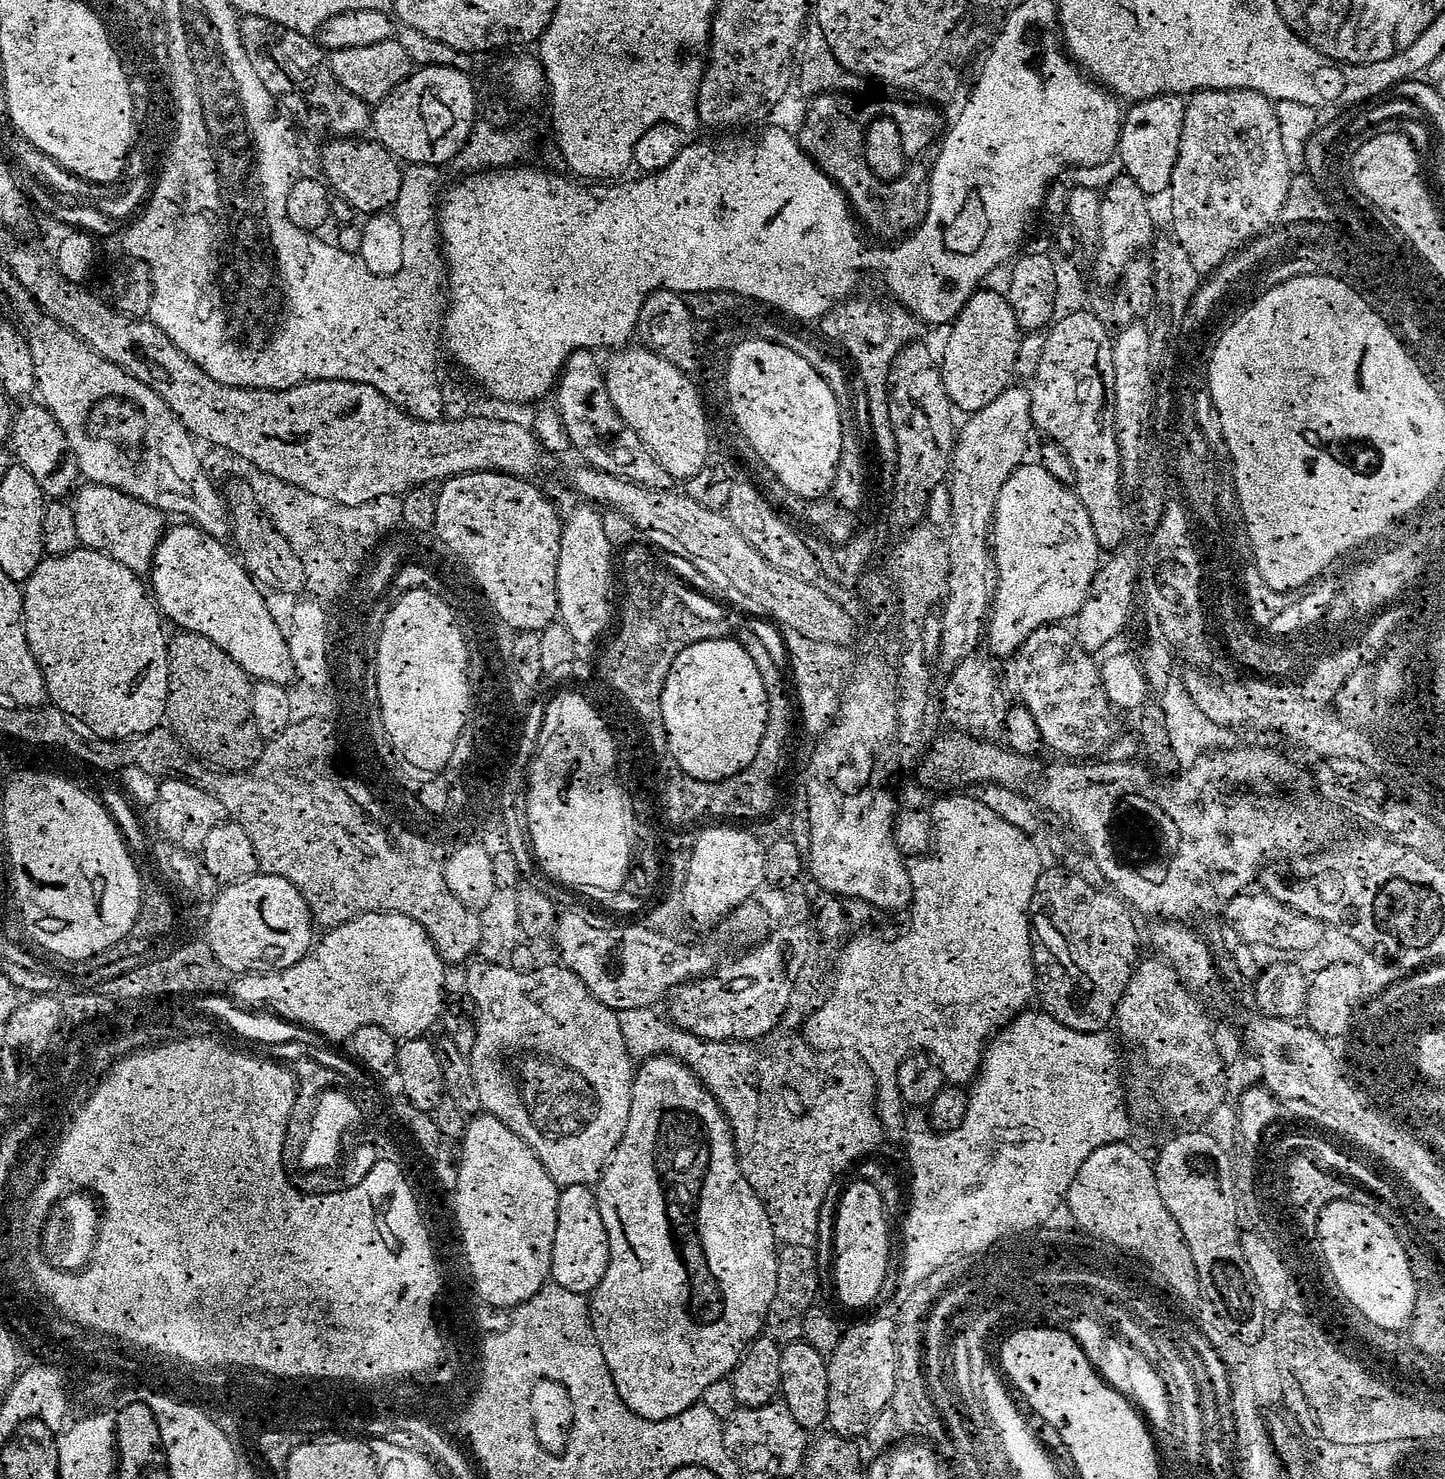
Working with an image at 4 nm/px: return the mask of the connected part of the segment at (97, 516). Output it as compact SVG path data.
M91 482L81 483L72 504L74 526L78 526L78 538L85 548L106 554L126 566L126 570L144 578L152 571L152 559L161 536L166 531L165 513L146 502L136 500L116 488Z

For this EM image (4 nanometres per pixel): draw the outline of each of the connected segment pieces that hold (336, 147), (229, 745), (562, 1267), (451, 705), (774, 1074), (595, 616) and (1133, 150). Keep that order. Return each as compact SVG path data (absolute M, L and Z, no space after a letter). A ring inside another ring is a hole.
M332 138L327 141L329 144L320 152L320 168L323 179L329 189L335 195L346 198L350 206L355 208L357 213L371 214L391 209L395 200L401 199L400 187L402 186L401 161L397 160L392 153L386 151L384 147L372 138Z
M181 631L180 636L168 640L168 710L167 719L172 719L170 728L185 744L189 752L203 758L209 765L224 770L247 770L264 752L265 739L254 726L254 714L250 710L253 681L248 673L238 666L214 642L197 632Z
M589 1185L563 1186L558 1198L558 1222L554 1226L551 1279L566 1290L595 1292L608 1265L608 1235L602 1226L596 1193Z
M418 587L401 591L384 616L374 661L376 699L379 700L384 733L396 755L410 766L439 773L449 767L455 743L470 717L473 696L468 677L468 645L462 642L456 615L447 599Z
M802 1026L796 1027L795 1032L779 1032L780 1031L777 1031L775 1034L769 1034L763 1037L762 1042L766 1044L764 1056L757 1058L757 1063L754 1068L745 1067L742 1072L744 1085L749 1087L750 1091L753 1092L753 1096L756 1096L758 1106L761 1109L757 1121L754 1122L754 1130L747 1133L746 1139L748 1139L748 1146L744 1147L743 1145L738 1152L740 1173L746 1177L748 1184L756 1192L757 1196L764 1201L764 1206L768 1209L768 1217L772 1223L772 1229L774 1230L777 1241L779 1241L781 1245L790 1244L792 1246L815 1248L819 1207L822 1206L823 1196L826 1194L827 1188L833 1184L837 1179L836 1175L838 1175L847 1164L854 1163L853 1165L855 1165L861 1158L875 1153L872 1151L884 1140L884 1120L879 1116L881 1113L878 1111L872 1071L864 1067L860 1058L856 1057L851 1052L851 1049L841 1043L830 1043L824 1048L815 1049L806 1040L805 1030Z
M573 507L560 529L556 567L556 596L559 621L573 635L578 646L594 641L610 614L608 584L612 576L614 550L602 534L602 515L595 507ZM596 511L596 512L595 512Z
M1161 94L1148 100L1137 100L1123 113L1120 126L1118 160L1124 163L1123 171L1144 192L1145 197L1164 194L1172 187L1174 162L1182 138L1182 118L1185 97L1180 94Z

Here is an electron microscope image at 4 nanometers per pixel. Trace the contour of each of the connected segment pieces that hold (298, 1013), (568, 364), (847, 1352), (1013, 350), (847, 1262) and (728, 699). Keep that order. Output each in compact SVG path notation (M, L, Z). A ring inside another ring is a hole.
M363 912L352 920L332 926L324 937L315 941L307 956L281 972L250 972L239 977L236 992L248 1006L275 1013L297 1026L305 1024L328 1040L349 1039L358 1026L377 1024L397 1038L420 1038L436 1019L439 1021L440 1003L444 1000L444 968L432 939L414 918L393 912Z
M580 348L571 352L564 361L564 370L560 373L558 387L555 389L556 404L554 411L559 414L562 426L570 438L574 452L581 456L583 463L599 472L624 476L630 482L648 487L649 484L664 484L660 476L659 463L652 464L654 457L650 450L626 426L626 422L614 410L610 396L602 379L602 368L591 351Z
M880 1316L877 1320L864 1320L861 1324L856 1324L853 1328L845 1327L843 1329L838 1346L832 1351L832 1355L827 1357L828 1362L828 1419L827 1427L831 1429L837 1436L847 1438L863 1437L868 1431L870 1422L881 1412L883 1408L889 1407L892 1403L892 1395L894 1394L894 1378L896 1377L896 1329L891 1319Z
M987 286L973 292L955 320L951 321L947 336L942 343L944 353L940 352L938 356L940 377L946 386L946 394L950 398L953 409L960 411L961 408L964 414L977 412L982 410L982 406L986 406L986 402L994 402L994 398L998 398L998 394L1002 394L1002 390L1009 387L1011 380L1008 379L1013 379L1014 376L1012 367L1015 364L1021 337L1022 329L1012 308L1008 305L1007 295L1000 293L999 296L998 293L991 292Z
M857 1179L856 1184L845 1187L836 1205L835 1243L834 1243L834 1292L848 1308L864 1308L875 1301L882 1278L886 1275L887 1258L890 1251L888 1245L888 1216L882 1198L874 1186L864 1180Z
M730 639L704 640L686 646L674 658L661 692L662 721L669 750L681 770L696 780L724 780L745 768L754 758L766 726L768 695L766 686L762 686L762 674L758 674L754 658L746 654L739 639Z

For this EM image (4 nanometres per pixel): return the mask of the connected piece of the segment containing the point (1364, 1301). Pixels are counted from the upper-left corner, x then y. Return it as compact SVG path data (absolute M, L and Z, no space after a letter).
M1335 1200L1330 1202L1320 1211L1316 1221L1316 1236L1325 1251L1327 1275L1341 1287L1342 1294L1349 1302L1361 1311L1374 1326L1384 1328L1387 1332L1403 1329L1412 1319L1412 1313L1416 1311L1416 1293L1418 1283L1412 1273L1413 1261L1409 1259L1404 1244L1395 1234L1391 1223L1380 1217L1381 1213L1374 1208L1367 1208L1358 1202L1349 1200Z

